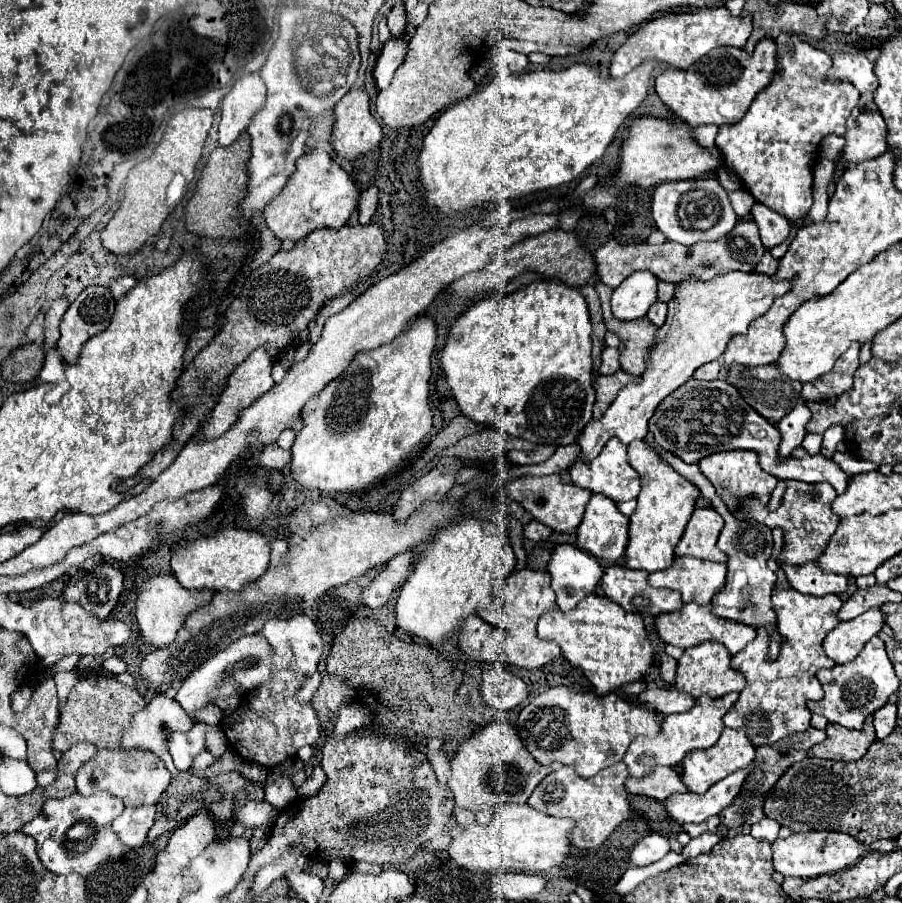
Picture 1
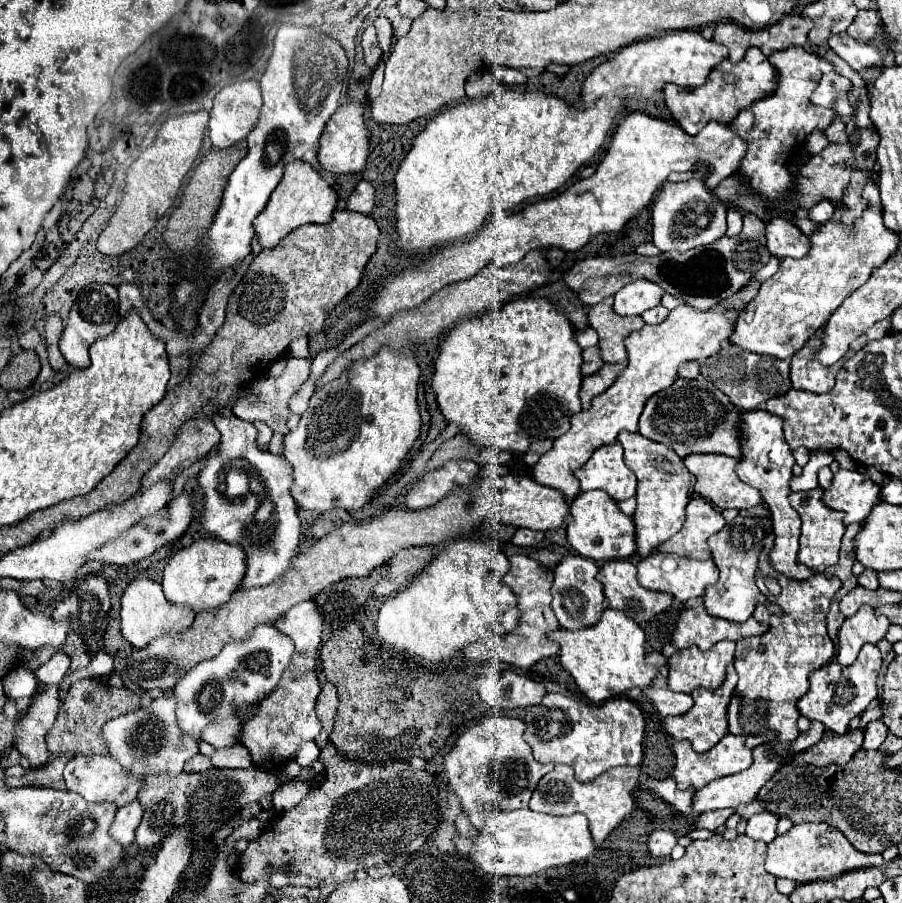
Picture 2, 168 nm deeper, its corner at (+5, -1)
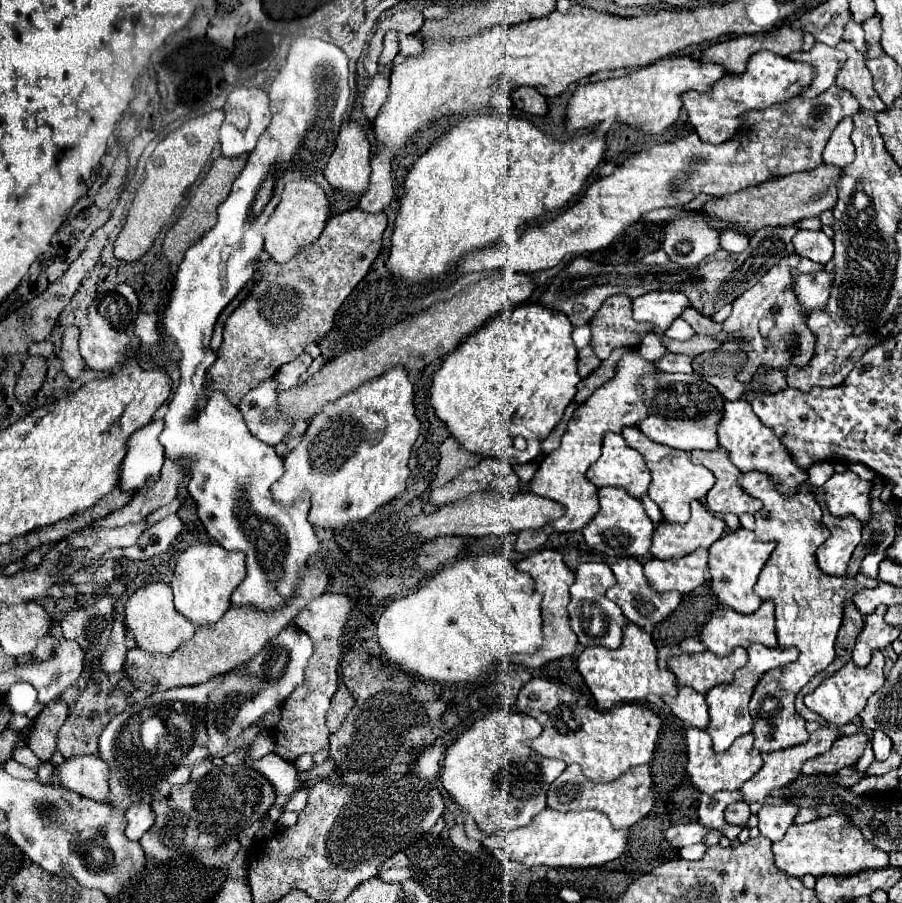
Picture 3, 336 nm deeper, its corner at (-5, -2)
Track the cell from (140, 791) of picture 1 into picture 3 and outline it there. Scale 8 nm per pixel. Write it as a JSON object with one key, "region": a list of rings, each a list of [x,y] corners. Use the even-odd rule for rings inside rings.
{"region":[[[83,755],[65,759],[57,767],[59,785],[71,789],[93,801],[107,803],[109,783],[107,783],[107,765],[97,755]]]}

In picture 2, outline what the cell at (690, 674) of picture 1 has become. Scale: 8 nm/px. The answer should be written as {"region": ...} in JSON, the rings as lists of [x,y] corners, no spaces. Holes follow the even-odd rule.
{"region":[[[725,640],[709,650],[697,646],[677,650],[669,658],[667,684],[673,692],[691,694],[695,688],[717,690],[725,682],[727,666],[735,660],[735,644]]]}

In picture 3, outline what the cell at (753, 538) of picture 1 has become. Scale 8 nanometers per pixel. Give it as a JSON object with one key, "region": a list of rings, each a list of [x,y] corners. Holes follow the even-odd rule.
{"region":[[[749,529],[733,531],[719,541],[715,541],[709,549],[709,569],[711,569],[711,589],[717,595],[721,605],[727,605],[739,613],[755,613],[759,605],[763,603],[759,595],[755,595],[753,585],[757,583],[757,577],[767,563],[771,551],[775,549],[775,543],[761,543],[755,539],[755,533]]]}

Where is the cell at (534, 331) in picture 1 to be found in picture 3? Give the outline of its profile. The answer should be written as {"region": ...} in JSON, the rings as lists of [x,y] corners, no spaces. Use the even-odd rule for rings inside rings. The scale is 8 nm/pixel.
{"region":[[[521,305],[517,309],[511,309],[511,311],[505,311],[505,313],[499,313],[497,317],[489,319],[483,327],[479,327],[477,333],[469,335],[465,343],[461,343],[453,353],[447,355],[447,359],[443,361],[441,369],[433,375],[433,381],[431,381],[431,387],[429,387],[429,401],[435,409],[435,415],[445,423],[445,427],[449,429],[451,437],[455,441],[459,441],[459,445],[469,451],[469,453],[477,453],[481,457],[503,457],[505,461],[509,463],[517,463],[517,465],[523,465],[523,463],[529,463],[533,459],[537,459],[541,455],[541,441],[553,431],[553,427],[559,423],[559,419],[563,417],[567,405],[573,401],[575,393],[577,393],[577,383],[581,381],[579,375],[577,375],[577,349],[573,345],[573,339],[571,339],[571,323],[569,319],[563,315],[563,313],[555,313],[551,309],[545,309],[545,307],[539,307],[539,305]],[[515,437],[523,437],[527,441],[527,447],[523,451],[515,449],[513,441]]]}

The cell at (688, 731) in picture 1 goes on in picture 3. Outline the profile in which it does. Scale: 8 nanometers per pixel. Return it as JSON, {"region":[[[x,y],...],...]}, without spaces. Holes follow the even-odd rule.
{"region":[[[753,643],[749,645],[747,649],[749,653],[749,661],[743,669],[739,669],[735,673],[735,679],[727,685],[719,685],[719,687],[713,687],[709,693],[707,693],[707,703],[709,703],[709,727],[707,727],[707,733],[713,737],[713,749],[717,753],[723,753],[725,749],[731,747],[731,743],[745,735],[745,733],[751,733],[751,727],[753,727],[753,719],[749,715],[749,699],[753,695],[753,689],[759,681],[759,677],[775,667],[783,667],[787,663],[793,663],[797,659],[797,651],[791,649],[791,647],[775,647],[775,649],[769,649],[769,647],[763,647],[761,643]]]}

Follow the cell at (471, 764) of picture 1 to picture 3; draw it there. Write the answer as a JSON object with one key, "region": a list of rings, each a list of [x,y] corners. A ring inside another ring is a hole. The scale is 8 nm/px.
{"region":[[[501,709],[477,719],[447,747],[441,783],[473,815],[483,833],[519,829],[547,807],[547,789],[567,765],[531,751],[527,741],[539,737],[541,731],[543,727],[533,717]]]}

